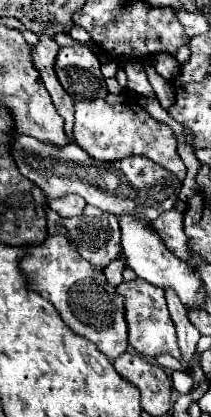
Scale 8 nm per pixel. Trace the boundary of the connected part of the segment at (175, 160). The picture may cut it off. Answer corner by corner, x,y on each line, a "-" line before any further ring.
125,93
107,95
99,101
79,101
75,103
75,127
73,135
77,145
87,151
97,161
119,161
129,155
143,155
157,165
171,169
171,173
183,181
185,163
177,151
177,139
169,125
153,119
137,101
131,101

